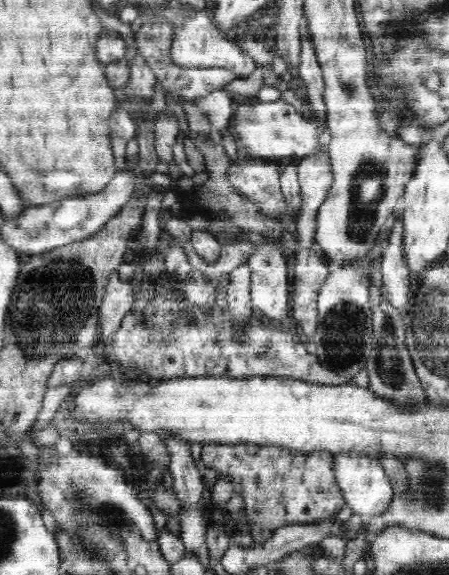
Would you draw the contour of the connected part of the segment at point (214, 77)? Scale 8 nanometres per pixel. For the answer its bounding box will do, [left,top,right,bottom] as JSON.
[134,23,237,101]

